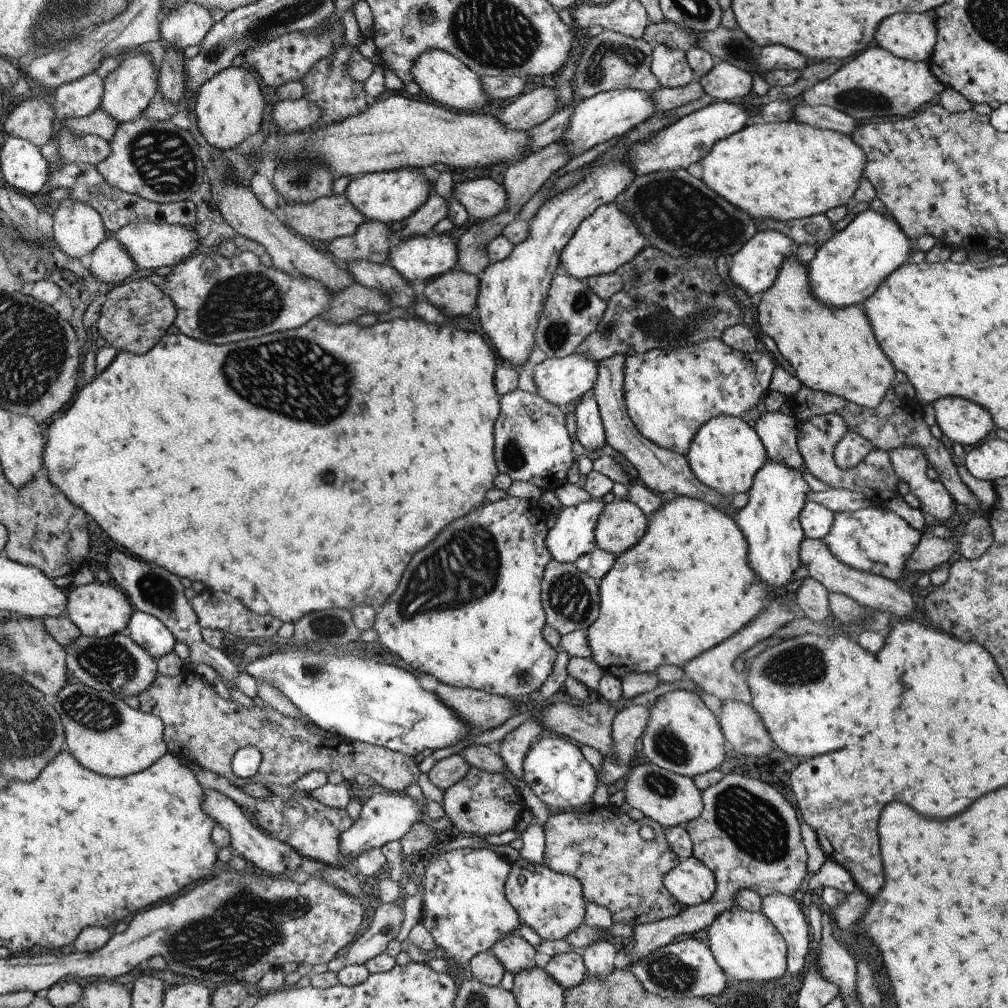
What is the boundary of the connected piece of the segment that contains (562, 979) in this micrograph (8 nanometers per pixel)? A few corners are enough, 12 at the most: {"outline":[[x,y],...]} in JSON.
{"outline":[[581,951],[552,955],[546,972],[564,988],[586,979]]}

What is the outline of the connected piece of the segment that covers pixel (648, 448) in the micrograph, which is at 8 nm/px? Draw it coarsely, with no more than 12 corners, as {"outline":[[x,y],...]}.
{"outline":[[625,357],[597,361],[592,391],[606,444],[637,481],[733,517],[732,498],[700,482],[685,455],[650,442],[623,397]]}

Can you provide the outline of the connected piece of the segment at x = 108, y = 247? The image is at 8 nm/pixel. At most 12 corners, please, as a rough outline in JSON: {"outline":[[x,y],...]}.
{"outline":[[112,235],[88,255],[93,277],[122,282],[136,260]]}

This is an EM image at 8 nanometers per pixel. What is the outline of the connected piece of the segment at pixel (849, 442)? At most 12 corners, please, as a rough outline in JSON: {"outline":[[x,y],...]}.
{"outline":[[848,430],[836,445],[834,460],[852,469],[874,450]]}

